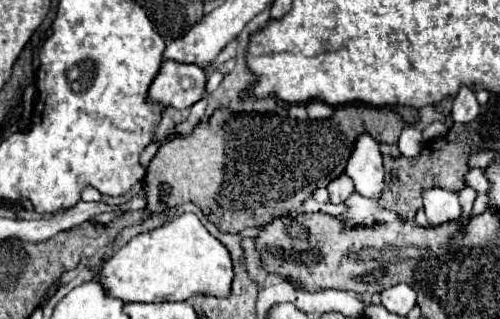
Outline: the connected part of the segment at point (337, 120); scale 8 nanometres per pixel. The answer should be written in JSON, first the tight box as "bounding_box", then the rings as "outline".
{"bounding_box":[145,104,405,234],"outline":[[[359,104],[339,106],[335,108],[335,114],[325,120],[293,120],[259,112],[233,114],[227,108],[219,108],[207,122],[197,124],[187,138],[175,138],[159,148],[155,158],[149,162],[145,176],[147,206],[151,212],[161,212],[165,208],[181,206],[183,202],[193,202],[205,210],[209,220],[215,222],[219,230],[231,234],[237,234],[249,226],[265,226],[279,216],[289,216],[317,188],[325,188],[333,178],[339,178],[345,172],[355,140],[363,132],[373,134],[379,144],[397,144],[403,126],[405,122],[397,112]]]}

